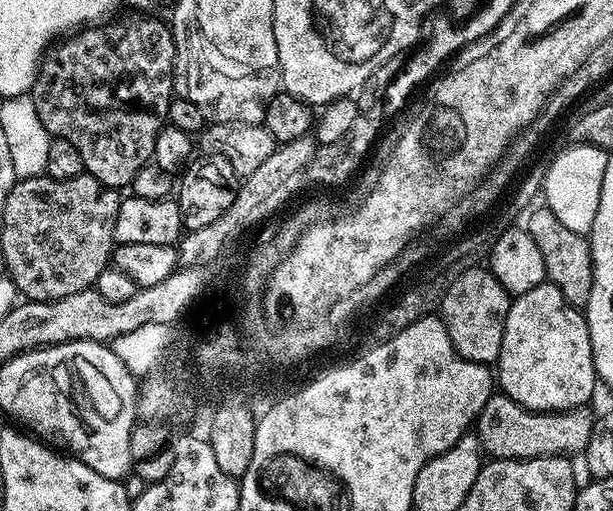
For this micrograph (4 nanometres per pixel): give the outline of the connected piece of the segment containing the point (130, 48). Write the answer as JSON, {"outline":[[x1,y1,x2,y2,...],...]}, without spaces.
{"outline":[[129,18,126,22,105,25,78,29,74,38,58,41,42,57,31,97,35,112,39,112,39,120,43,120,43,128,47,128,49,135,71,140,79,156,83,156,86,171,98,178,102,186,122,188,128,187,135,172,153,157,155,140,163,126,162,123,145,121,149,114,168,115,169,103,175,97,175,44,172,29,157,18]]}

